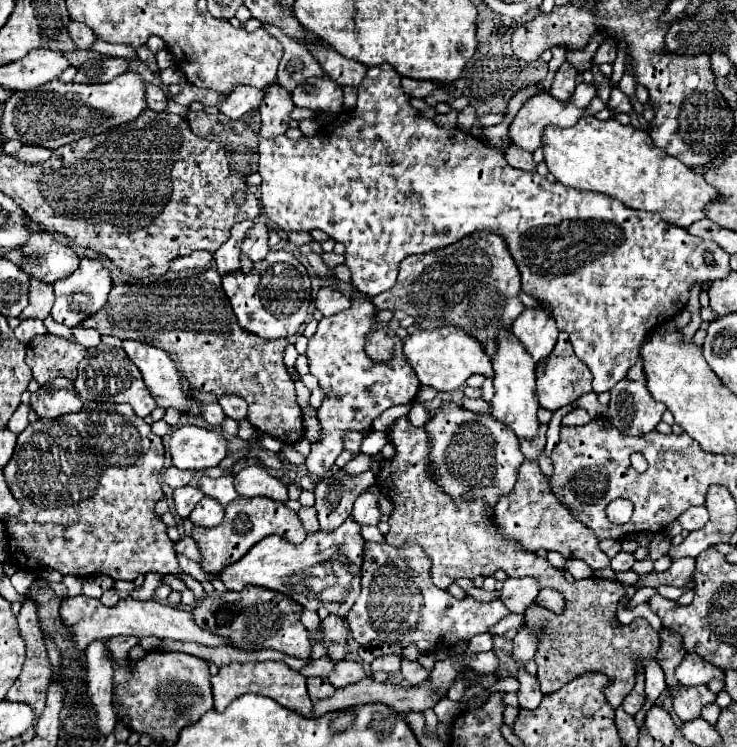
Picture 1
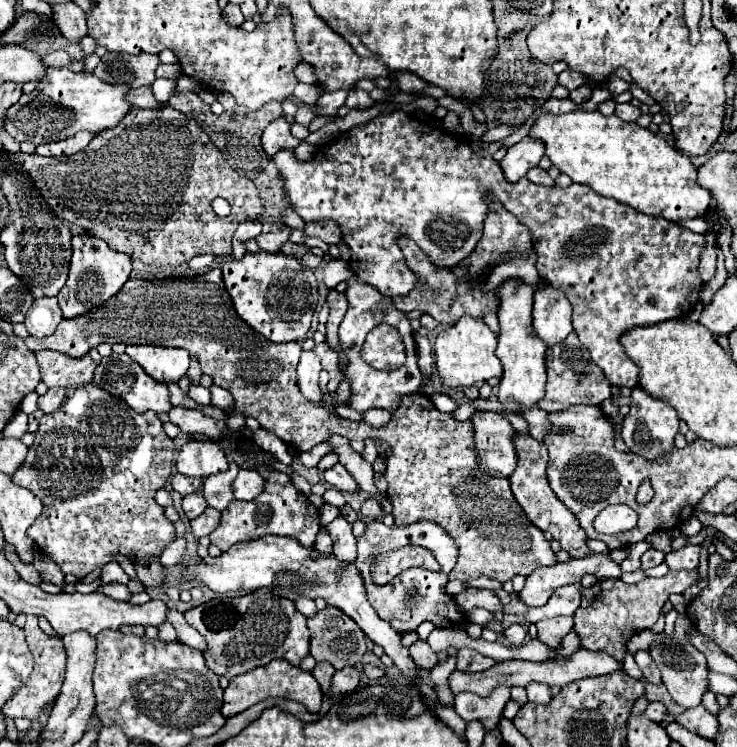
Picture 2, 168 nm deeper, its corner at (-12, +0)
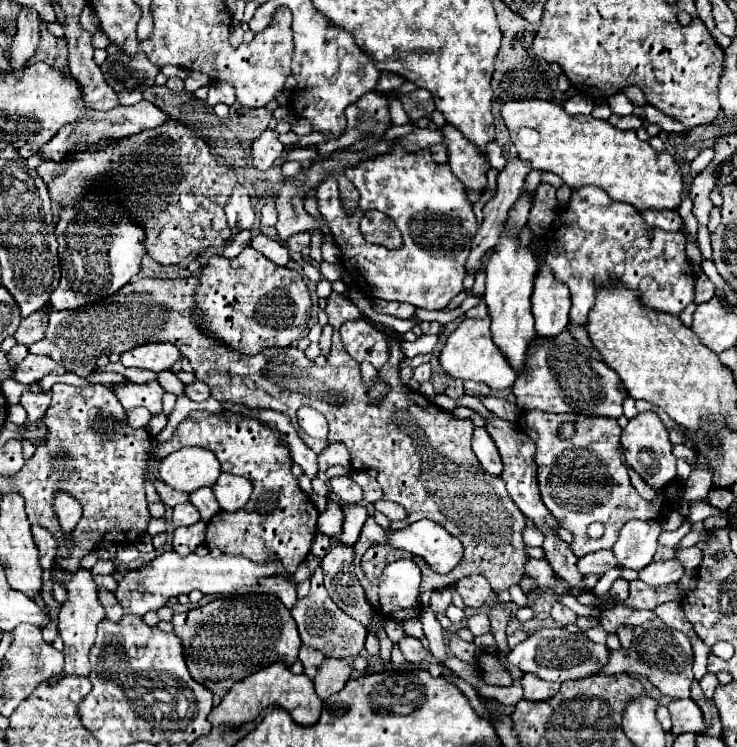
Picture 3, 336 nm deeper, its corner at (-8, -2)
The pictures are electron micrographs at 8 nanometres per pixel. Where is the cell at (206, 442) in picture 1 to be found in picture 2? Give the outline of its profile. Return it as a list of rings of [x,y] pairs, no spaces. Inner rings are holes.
[[[188,441],[180,449],[176,469],[188,477],[208,477],[228,469],[224,451],[214,441]]]

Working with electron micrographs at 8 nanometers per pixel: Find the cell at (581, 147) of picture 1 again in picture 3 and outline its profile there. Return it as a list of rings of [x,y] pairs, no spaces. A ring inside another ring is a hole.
[[[544,99],[508,101],[500,113],[518,157],[528,161],[532,169],[556,173],[570,189],[594,185],[604,189],[614,201],[628,203],[638,211],[676,209],[682,201],[684,179],[680,167],[670,153],[656,153],[634,131],[612,129],[606,121],[598,121],[592,115],[568,115],[562,105]],[[524,131],[532,133],[530,141],[524,141]]]

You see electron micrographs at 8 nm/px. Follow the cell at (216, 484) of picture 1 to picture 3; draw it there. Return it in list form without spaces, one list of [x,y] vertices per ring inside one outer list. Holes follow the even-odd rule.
[[[210,487],[208,489],[198,489],[196,493],[192,493],[190,503],[200,511],[202,521],[210,521],[220,511],[220,505],[216,503],[214,493],[212,493]]]

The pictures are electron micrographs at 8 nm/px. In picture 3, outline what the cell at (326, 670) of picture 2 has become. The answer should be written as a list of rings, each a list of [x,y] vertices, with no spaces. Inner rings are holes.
[[[302,645],[300,647],[300,657],[298,657],[304,665],[304,675],[308,675],[310,679],[316,675],[316,669],[320,665],[320,661],[324,659],[324,655],[318,651],[318,649],[312,649],[308,645]]]

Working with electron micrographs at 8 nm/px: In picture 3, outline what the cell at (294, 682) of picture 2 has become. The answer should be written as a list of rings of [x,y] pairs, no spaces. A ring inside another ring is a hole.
[[[272,663],[266,669],[260,669],[258,673],[254,673],[252,677],[246,677],[244,681],[238,681],[222,699],[222,703],[218,707],[214,707],[208,715],[208,721],[214,727],[224,727],[224,729],[240,729],[248,723],[252,723],[262,709],[266,707],[282,707],[286,709],[292,719],[302,725],[314,725],[320,719],[320,711],[322,711],[322,699],[316,697],[314,691],[314,683],[312,679],[302,675],[294,675],[284,663]]]

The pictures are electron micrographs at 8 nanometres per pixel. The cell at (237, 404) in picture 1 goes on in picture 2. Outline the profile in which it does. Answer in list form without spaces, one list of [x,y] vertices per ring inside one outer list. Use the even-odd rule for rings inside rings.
[[[212,385],[212,387],[210,387],[210,393],[212,393],[212,405],[214,405],[214,407],[220,407],[220,409],[230,409],[230,407],[234,407],[232,393],[228,393],[226,389],[222,389],[222,387],[218,387],[218,385]]]

